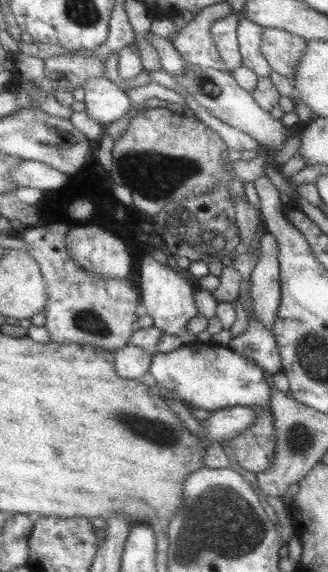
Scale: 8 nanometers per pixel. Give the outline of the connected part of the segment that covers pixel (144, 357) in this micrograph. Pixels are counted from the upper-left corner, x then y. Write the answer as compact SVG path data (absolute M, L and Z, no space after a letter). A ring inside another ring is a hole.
M126 344L113 352L113 364L116 373L124 379L140 380L140 377L148 371L151 362L151 353Z

